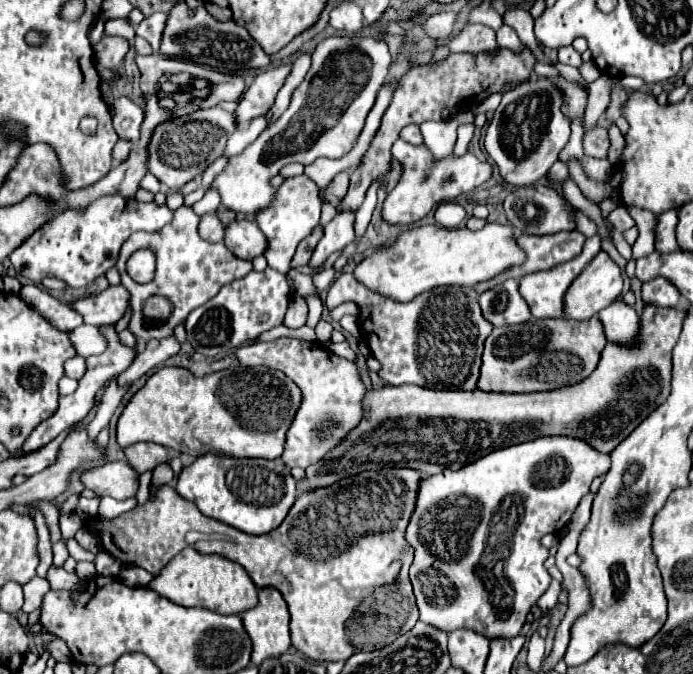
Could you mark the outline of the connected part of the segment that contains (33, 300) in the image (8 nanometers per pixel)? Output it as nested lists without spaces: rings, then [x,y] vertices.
[[[25,285],[19,295],[35,311],[39,311],[49,323],[53,323],[53,327],[57,327],[65,333],[69,333],[69,331],[77,329],[79,325],[83,325],[83,319],[81,319],[79,313],[75,313],[67,303],[51,297],[47,291],[39,289],[37,285]]]

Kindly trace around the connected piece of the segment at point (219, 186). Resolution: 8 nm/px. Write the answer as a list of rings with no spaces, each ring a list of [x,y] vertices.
[[[331,35],[323,39],[315,51],[313,51],[313,63],[307,71],[303,83],[293,91],[291,103],[287,111],[273,123],[267,125],[267,129],[245,147],[241,155],[235,155],[229,159],[229,165],[225,171],[213,181],[211,187],[215,187],[221,195],[221,203],[237,213],[249,213],[255,215],[259,209],[267,207],[275,195],[275,189],[269,185],[269,179],[279,173],[279,169],[287,163],[303,163],[309,165],[319,157],[339,159],[347,155],[353,147],[353,141],[359,137],[365,117],[371,111],[377,91],[387,79],[387,71],[391,65],[391,51],[383,37],[367,37],[367,35]]]

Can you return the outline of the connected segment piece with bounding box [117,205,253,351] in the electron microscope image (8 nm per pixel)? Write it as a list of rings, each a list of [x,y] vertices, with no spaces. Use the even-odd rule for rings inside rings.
[[[181,205],[173,213],[173,223],[169,223],[169,227],[163,227],[161,231],[155,231],[155,233],[133,233],[121,247],[117,269],[121,273],[121,283],[131,293],[133,317],[131,317],[129,329],[137,337],[137,349],[139,351],[145,349],[145,343],[149,339],[171,337],[175,325],[181,323],[195,307],[207,303],[213,295],[217,295],[221,285],[235,281],[235,279],[241,279],[249,271],[253,271],[251,261],[235,257],[223,243],[209,243],[209,241],[201,239],[197,233],[197,223],[199,223],[199,217],[195,215],[195,211],[187,205]],[[137,249],[149,249],[155,255],[155,265],[157,265],[155,277],[153,277],[153,281],[149,281],[145,285],[133,281],[127,273],[127,267],[125,267],[127,259]],[[153,295],[161,295],[161,297],[167,297],[171,301],[173,313],[169,317],[169,323],[159,323],[159,321],[151,321],[151,319],[143,317],[143,303]]]

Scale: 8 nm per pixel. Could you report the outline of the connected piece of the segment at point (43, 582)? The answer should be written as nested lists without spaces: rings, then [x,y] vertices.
[[[33,577],[29,583],[23,585],[23,595],[25,595],[25,603],[23,603],[23,611],[31,613],[35,609],[41,607],[41,599],[47,593],[47,579],[41,577]]]

